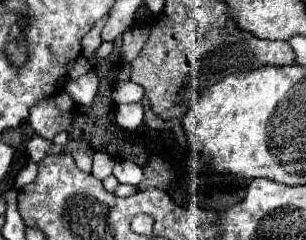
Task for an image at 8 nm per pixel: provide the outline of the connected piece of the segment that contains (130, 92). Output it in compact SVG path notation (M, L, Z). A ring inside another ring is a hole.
M118 83L112 97L114 97L114 103L116 103L116 105L136 103L136 101L142 101L144 89L142 89L138 83Z

